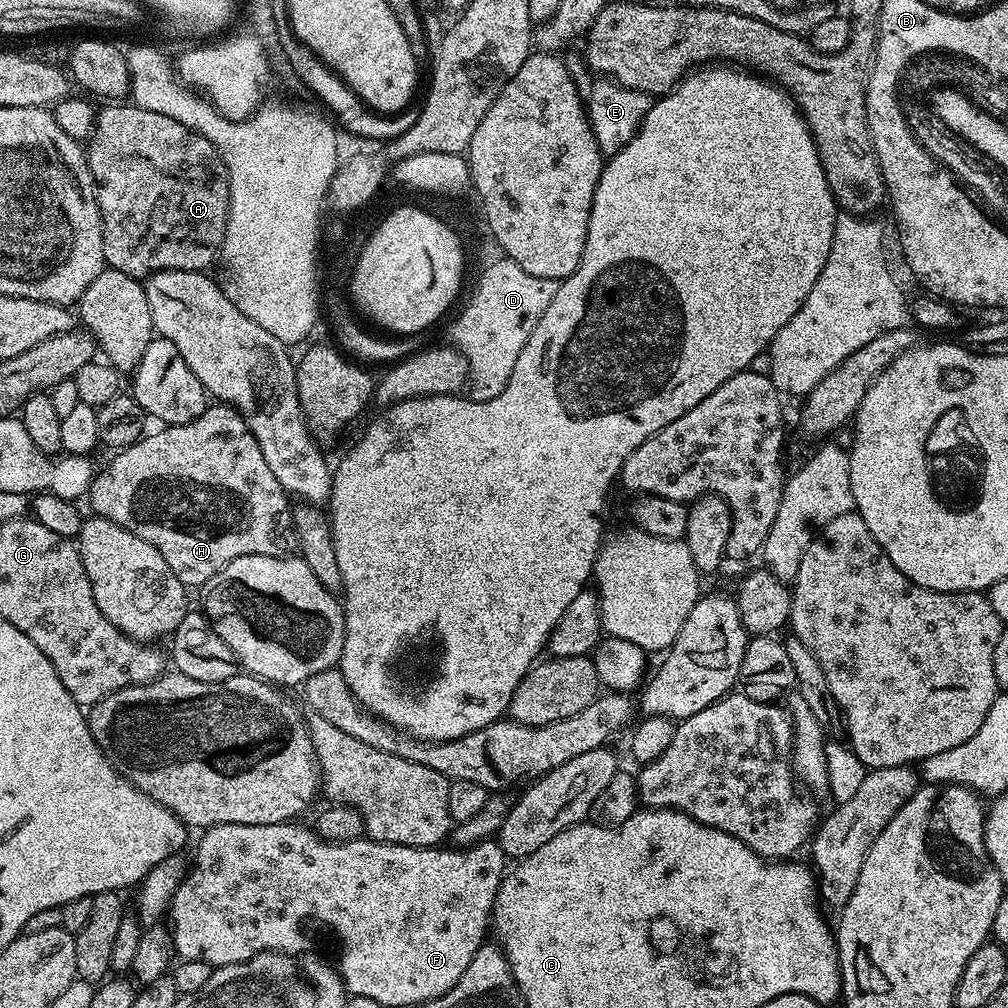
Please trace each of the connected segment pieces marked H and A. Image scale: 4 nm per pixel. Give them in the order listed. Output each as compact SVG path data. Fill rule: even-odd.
M216 402L188 424L174 424L160 431L164 432L145 434L129 448L117 451L116 457L91 477L86 500L92 503L95 515L138 534L142 542L150 542L185 586L202 586L234 558L278 556L289 551L293 505L266 463L249 421L237 409Z
M135 106L101 107L90 142L86 155L88 169L96 180L96 201L100 203L105 265L137 278L162 270L208 270L216 251L221 251L230 206L228 168L214 142L182 126L182 122L166 118L166 114Z

